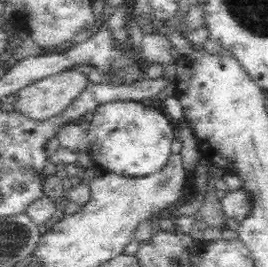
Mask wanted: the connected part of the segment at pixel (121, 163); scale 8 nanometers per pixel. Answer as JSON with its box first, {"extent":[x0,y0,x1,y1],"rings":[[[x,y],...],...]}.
{"extent":[89,102,175,176],"rings":[[[107,102],[97,106],[89,119],[91,153],[101,171],[124,176],[146,176],[161,169],[171,153],[170,144],[175,138],[175,129],[165,117],[165,113],[144,106],[140,102]]]}

